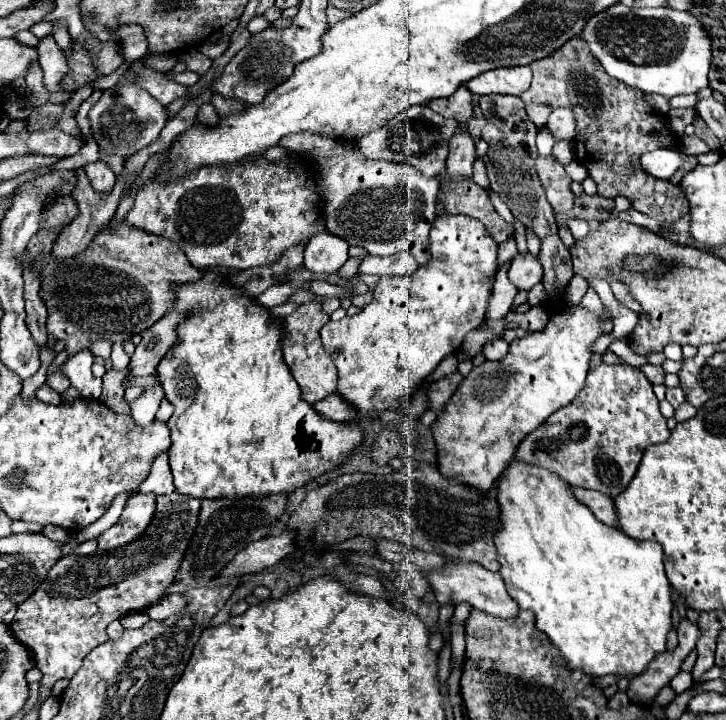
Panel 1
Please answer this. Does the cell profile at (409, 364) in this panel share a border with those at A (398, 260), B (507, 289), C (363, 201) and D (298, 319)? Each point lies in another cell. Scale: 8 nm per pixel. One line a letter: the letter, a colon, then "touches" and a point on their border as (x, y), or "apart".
A: touches (399, 275)
B: touches (491, 293)
C: touches (428, 239)
D: touches (329, 355)

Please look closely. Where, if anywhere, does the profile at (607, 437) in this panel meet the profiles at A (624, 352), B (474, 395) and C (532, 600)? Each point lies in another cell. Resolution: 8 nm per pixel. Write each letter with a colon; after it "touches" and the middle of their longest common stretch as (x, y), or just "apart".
A: touches (632, 365)
B: touches (552, 413)
C: touches (545, 469)

